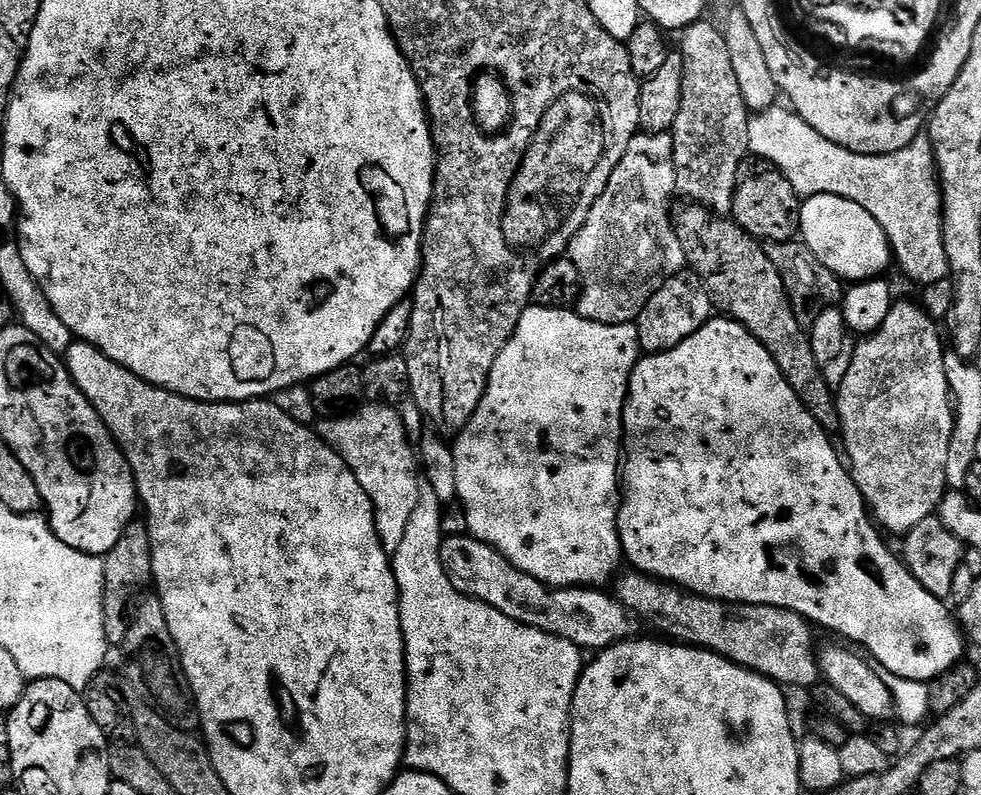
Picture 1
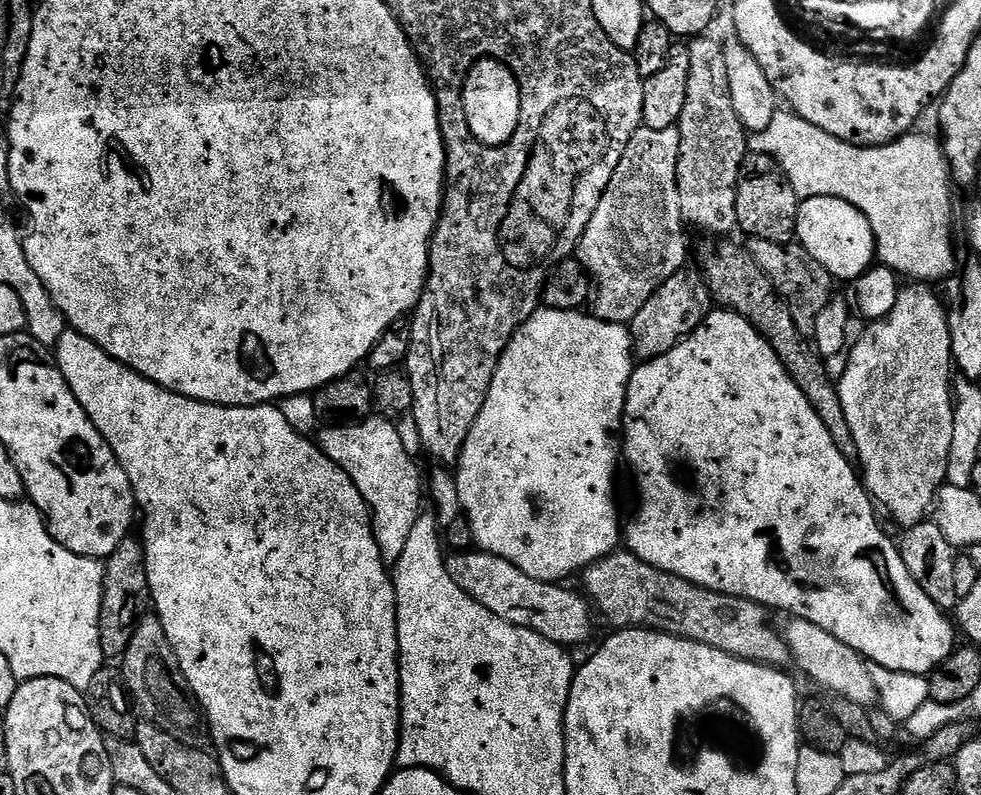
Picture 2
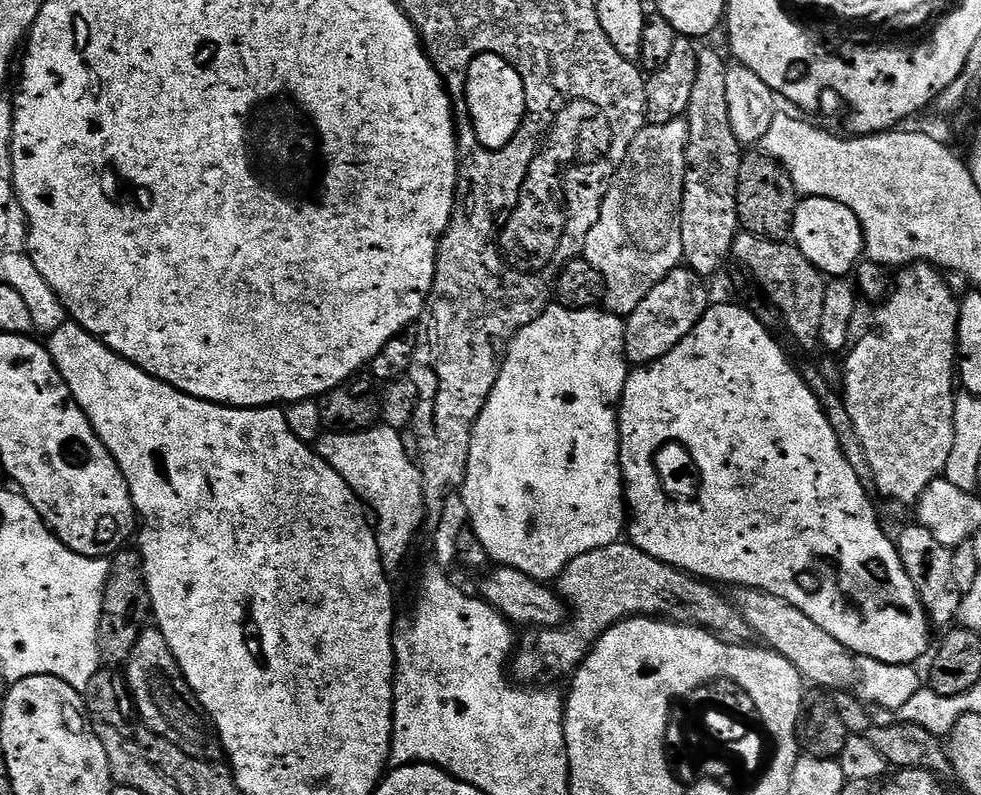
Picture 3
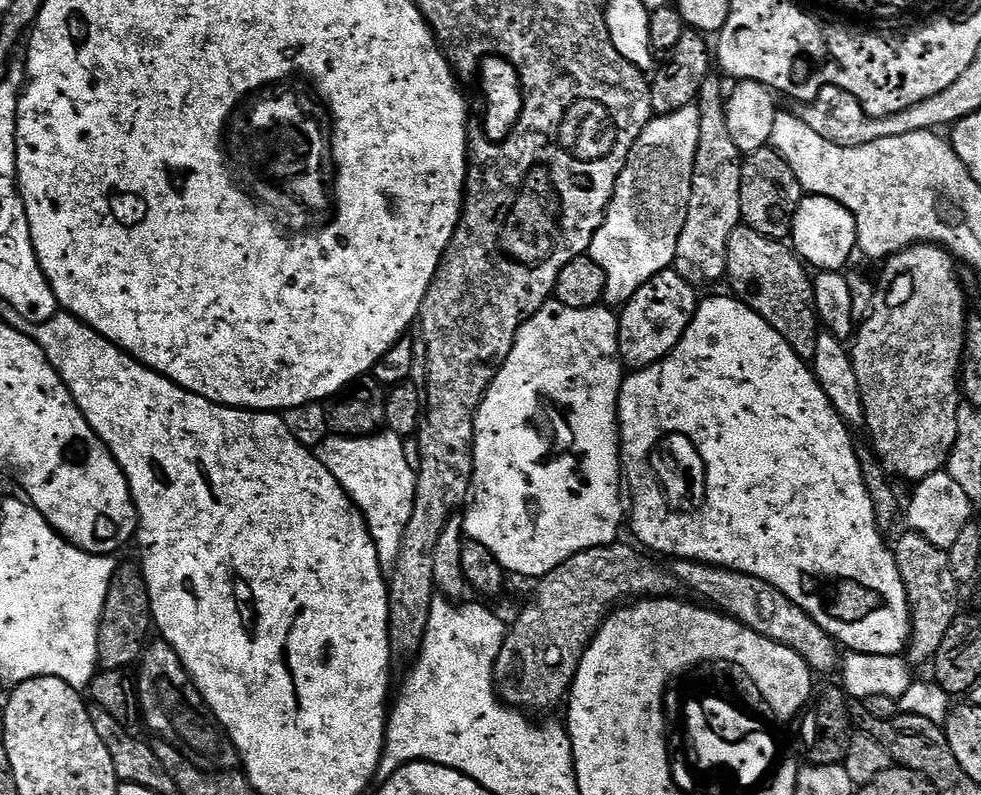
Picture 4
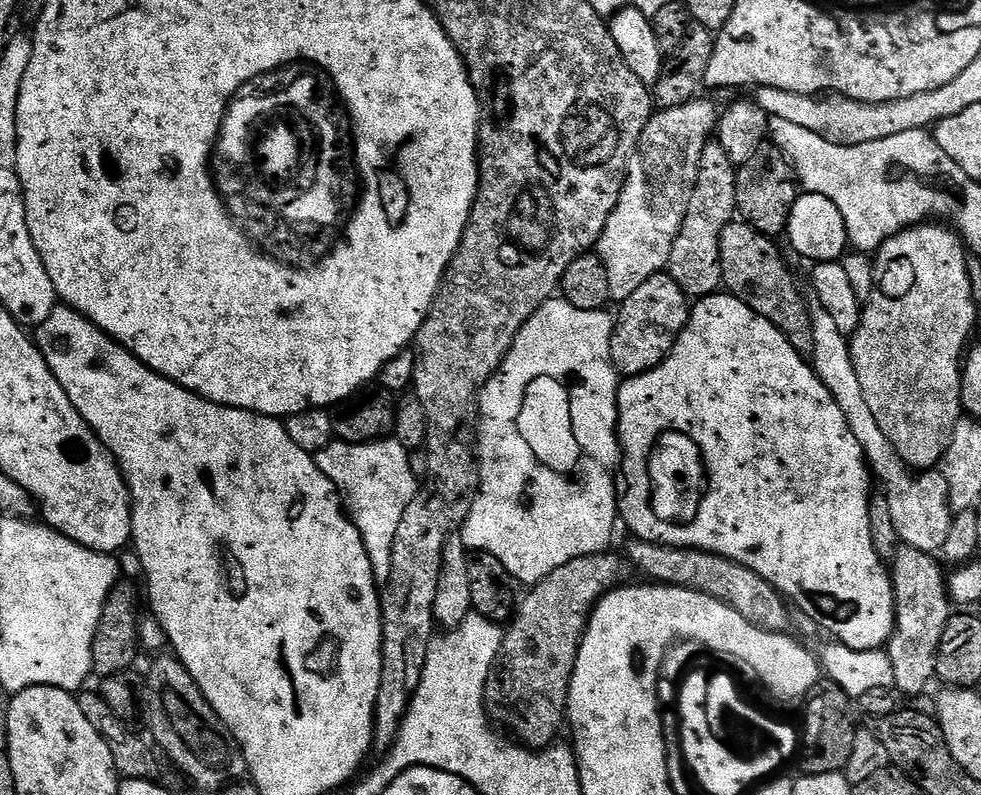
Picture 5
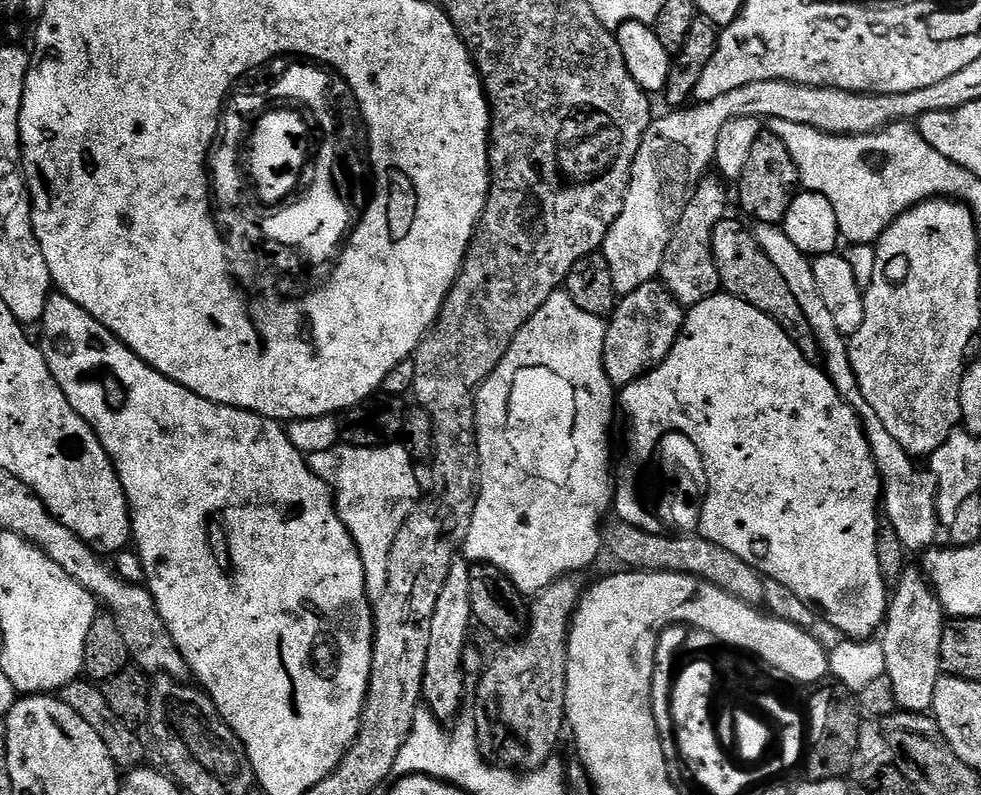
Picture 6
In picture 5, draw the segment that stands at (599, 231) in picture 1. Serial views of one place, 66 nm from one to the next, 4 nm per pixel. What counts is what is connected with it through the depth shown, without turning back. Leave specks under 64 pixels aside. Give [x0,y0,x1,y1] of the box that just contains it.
[598,99,718,301]

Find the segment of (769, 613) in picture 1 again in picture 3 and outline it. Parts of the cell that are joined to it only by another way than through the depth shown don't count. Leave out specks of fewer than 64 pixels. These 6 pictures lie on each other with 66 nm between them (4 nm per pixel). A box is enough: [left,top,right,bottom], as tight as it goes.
[510,542,750,686]

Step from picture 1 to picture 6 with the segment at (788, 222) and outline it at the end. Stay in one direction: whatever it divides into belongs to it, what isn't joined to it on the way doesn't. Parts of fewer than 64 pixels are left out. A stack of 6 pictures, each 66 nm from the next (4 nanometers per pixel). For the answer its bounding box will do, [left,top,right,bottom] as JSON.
[738,130,801,225]

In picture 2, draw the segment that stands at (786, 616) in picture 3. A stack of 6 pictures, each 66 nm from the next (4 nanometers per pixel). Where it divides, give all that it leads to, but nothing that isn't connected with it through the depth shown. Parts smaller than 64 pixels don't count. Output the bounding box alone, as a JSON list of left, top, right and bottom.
[782,618,877,709]

